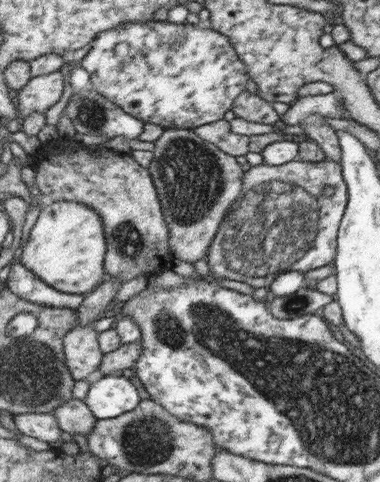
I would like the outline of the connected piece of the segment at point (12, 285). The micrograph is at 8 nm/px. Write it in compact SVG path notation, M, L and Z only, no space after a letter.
M22 263L11 266L5 282L10 291L22 299L52 308L76 309L85 297L85 295L63 293L48 286Z

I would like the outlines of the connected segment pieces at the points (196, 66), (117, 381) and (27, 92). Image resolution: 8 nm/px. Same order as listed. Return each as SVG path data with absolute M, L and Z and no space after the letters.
M150 20L150 22L128 22L122 24L119 28L102 32L97 39L92 43L92 47L85 57L81 60L81 67L87 70L90 75L90 86L99 94L102 94L107 100L116 104L123 112L134 116L137 120L144 124L152 124L160 126L162 129L196 129L196 126L202 127L204 124L209 124L224 118L224 112L228 112L236 102L236 98L246 91L247 79L249 77L246 65L237 55L236 49L233 47L229 37L224 36L212 28L203 29L199 25L192 25L187 21L175 24L164 21Z
M107 375L89 387L86 406L97 420L117 418L133 411L141 402L136 386L126 376Z
M60 70L31 77L19 90L19 94L14 96L19 121L27 118L32 112L45 114L59 102L62 94L64 94L64 78Z

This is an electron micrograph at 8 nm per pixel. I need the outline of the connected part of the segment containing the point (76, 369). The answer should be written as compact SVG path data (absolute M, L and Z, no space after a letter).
M92 323L79 325L66 333L64 340L65 364L69 367L74 380L82 380L92 374L102 360L102 352L98 350L96 340L98 332Z

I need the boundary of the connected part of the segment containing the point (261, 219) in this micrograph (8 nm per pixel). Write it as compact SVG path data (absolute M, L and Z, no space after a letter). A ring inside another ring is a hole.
M296 159L281 166L260 164L246 172L242 180L246 195L242 195L230 211L218 241L206 255L212 279L239 280L254 289L268 287L279 297L304 287L304 274L309 270L332 265L339 230L330 230L336 224L334 212L326 210L326 206L324 212L314 207L317 201L314 196L320 196L320 192L308 182L308 168L308 163ZM322 222L326 222L326 226Z

